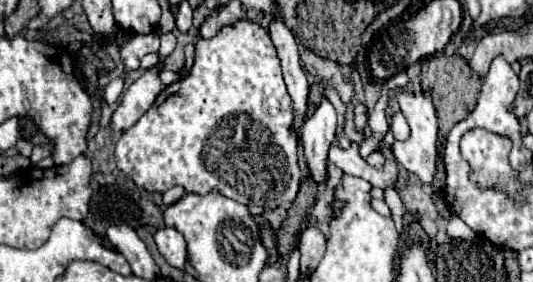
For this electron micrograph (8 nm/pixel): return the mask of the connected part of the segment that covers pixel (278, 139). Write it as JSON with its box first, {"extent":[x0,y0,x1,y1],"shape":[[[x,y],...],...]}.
{"extent":[114,19,298,209],"shape":[[[240,19],[224,25],[214,37],[196,43],[190,73],[168,85],[138,119],[136,127],[122,133],[114,157],[116,165],[120,163],[118,169],[147,192],[164,193],[174,185],[182,185],[188,193],[210,193],[216,189],[242,205],[254,203],[270,209],[292,203],[298,193],[298,135],[292,129],[292,121],[292,99],[288,97],[280,59],[268,31],[250,19]]]}

